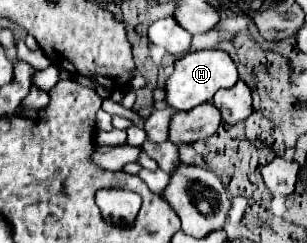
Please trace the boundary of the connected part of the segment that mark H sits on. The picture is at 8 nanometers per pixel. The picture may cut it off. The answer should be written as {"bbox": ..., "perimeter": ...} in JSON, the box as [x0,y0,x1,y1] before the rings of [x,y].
{"bbox":[163,50,237,110],"perimeter":[[[197,50],[187,52],[175,62],[173,74],[163,84],[165,90],[165,102],[173,106],[175,110],[191,110],[203,102],[209,102],[213,94],[221,88],[231,88],[237,84],[237,68],[227,52],[223,50]]]}

